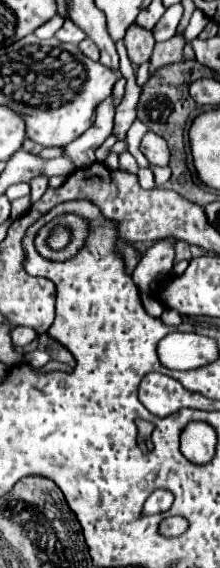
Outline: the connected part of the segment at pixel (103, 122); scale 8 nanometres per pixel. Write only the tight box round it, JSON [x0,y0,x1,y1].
[63,99,115,167]

